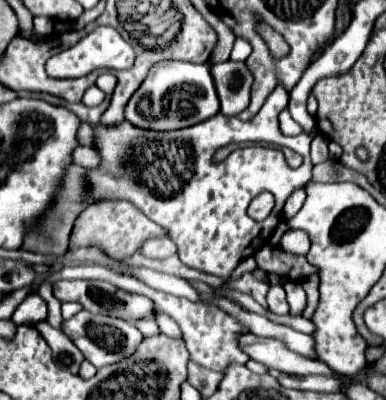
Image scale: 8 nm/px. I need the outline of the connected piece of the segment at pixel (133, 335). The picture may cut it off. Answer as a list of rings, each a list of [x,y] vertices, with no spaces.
[[[79,311],[69,321],[63,321],[61,331],[77,345],[77,349],[85,355],[85,359],[93,363],[97,369],[129,357],[131,351],[135,351],[135,347],[141,343],[141,337],[143,337],[139,329],[129,321],[107,317],[107,315],[95,315],[89,311]]]

